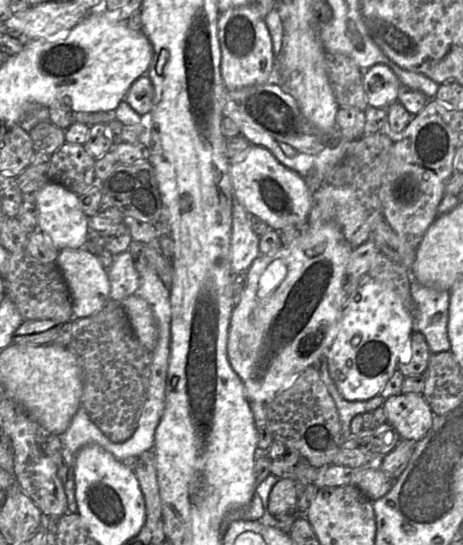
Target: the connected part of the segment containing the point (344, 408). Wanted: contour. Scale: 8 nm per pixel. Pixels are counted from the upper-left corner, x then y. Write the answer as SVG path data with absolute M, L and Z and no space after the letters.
M323 355L320 360L317 360L314 367L319 371L323 383L335 402L341 422L342 442L344 443L349 440L351 436L354 436L350 430L352 418L357 414L373 412L376 408L383 405L385 398L377 395L368 400L348 401L341 396L328 371L326 356Z

